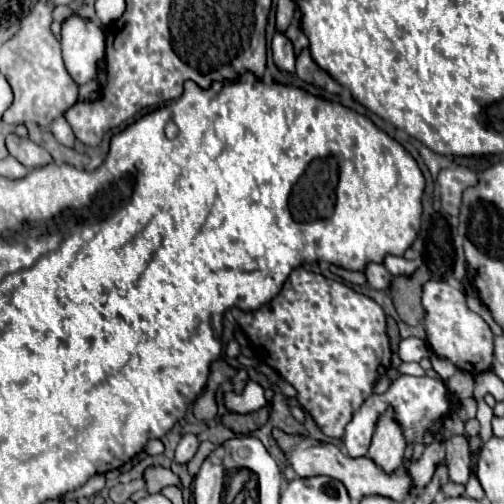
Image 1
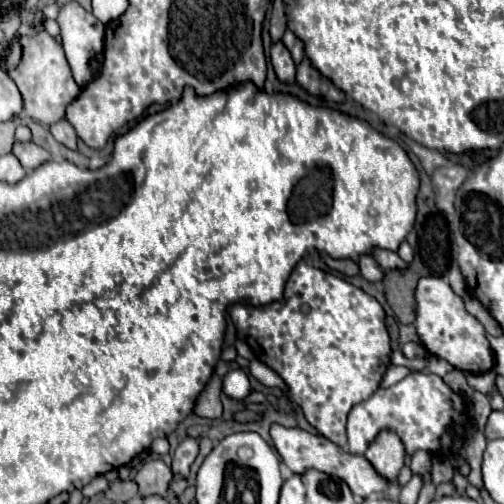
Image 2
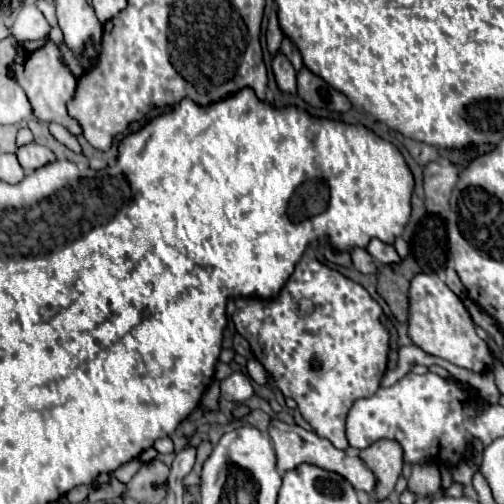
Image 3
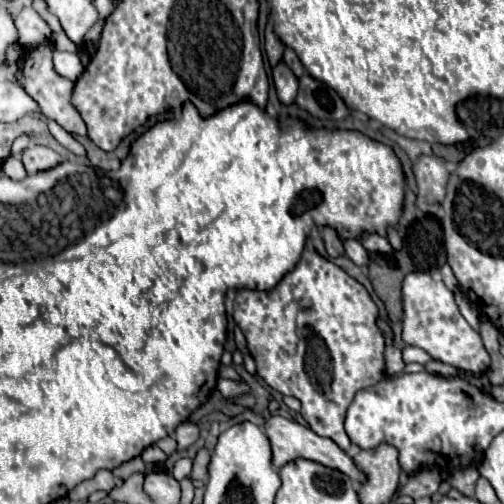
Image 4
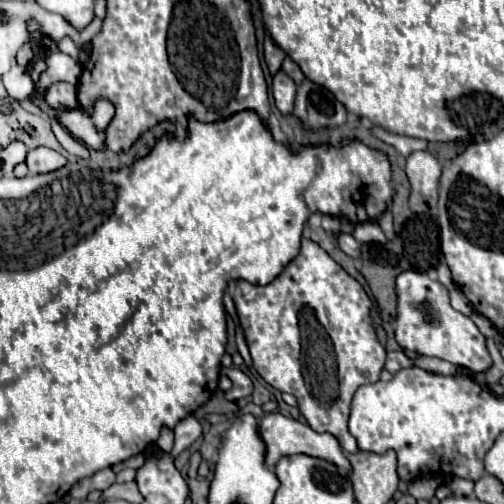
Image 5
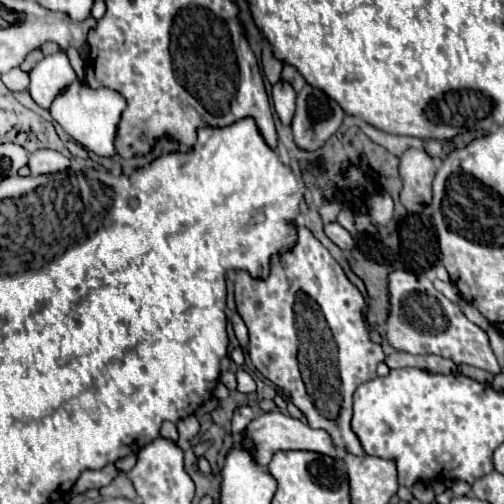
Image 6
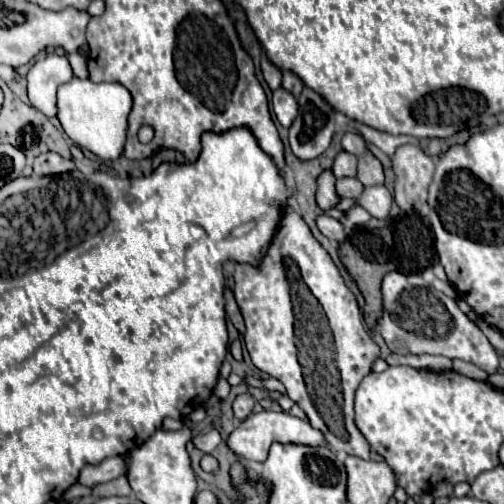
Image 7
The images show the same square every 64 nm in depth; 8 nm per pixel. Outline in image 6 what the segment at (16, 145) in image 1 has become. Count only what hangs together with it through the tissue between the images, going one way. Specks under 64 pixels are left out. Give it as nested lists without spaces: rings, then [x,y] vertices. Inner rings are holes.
[[[38,150],[30,156],[28,166],[32,170],[32,176],[54,174],[54,172],[70,168],[70,160],[66,156],[62,156],[60,152],[56,152],[56,150]]]

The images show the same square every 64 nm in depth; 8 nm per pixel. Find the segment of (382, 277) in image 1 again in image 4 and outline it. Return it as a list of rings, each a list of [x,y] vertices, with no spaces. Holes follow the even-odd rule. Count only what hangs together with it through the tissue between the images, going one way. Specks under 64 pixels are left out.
[[[346,238],[346,240],[342,240],[342,242],[344,242],[344,252],[346,252],[346,256],[348,256],[354,264],[358,264],[358,266],[368,266],[368,252],[364,250],[364,246],[362,246],[358,240]]]

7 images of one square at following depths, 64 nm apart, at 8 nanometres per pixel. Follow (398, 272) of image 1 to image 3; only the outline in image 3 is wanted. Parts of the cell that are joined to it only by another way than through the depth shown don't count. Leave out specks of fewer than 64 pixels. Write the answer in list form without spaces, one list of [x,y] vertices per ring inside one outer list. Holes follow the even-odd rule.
[[[372,238],[370,244],[366,246],[366,250],[370,252],[370,256],[380,262],[380,264],[392,264],[392,262],[400,262],[400,256],[398,252],[390,246],[390,244],[384,244],[382,240],[376,240]]]

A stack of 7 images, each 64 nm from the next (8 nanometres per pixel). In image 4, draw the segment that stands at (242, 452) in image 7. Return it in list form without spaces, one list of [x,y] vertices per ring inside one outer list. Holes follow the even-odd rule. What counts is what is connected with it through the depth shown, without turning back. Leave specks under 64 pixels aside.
[[[270,416],[266,420],[266,426],[264,426],[264,432],[270,440],[270,446],[272,446],[272,466],[274,470],[282,468],[286,462],[290,460],[296,460],[296,458],[306,458],[306,460],[314,460],[314,462],[320,462],[328,468],[336,468],[340,472],[344,472],[346,476],[350,476],[352,480],[356,482],[362,482],[364,480],[364,474],[356,468],[356,464],[352,462],[352,458],[338,448],[338,444],[330,438],[324,438],[324,436],[318,436],[316,432],[312,432],[308,426],[302,426],[298,424],[296,420],[288,420],[284,416]]]

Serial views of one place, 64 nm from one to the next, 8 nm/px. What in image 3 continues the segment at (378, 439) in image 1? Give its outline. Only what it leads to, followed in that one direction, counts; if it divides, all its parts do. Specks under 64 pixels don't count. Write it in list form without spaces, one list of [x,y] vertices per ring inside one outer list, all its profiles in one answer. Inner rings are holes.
[[[378,440],[368,450],[360,450],[360,460],[374,472],[376,486],[370,492],[372,500],[384,500],[396,486],[402,472],[402,448],[394,440]]]

